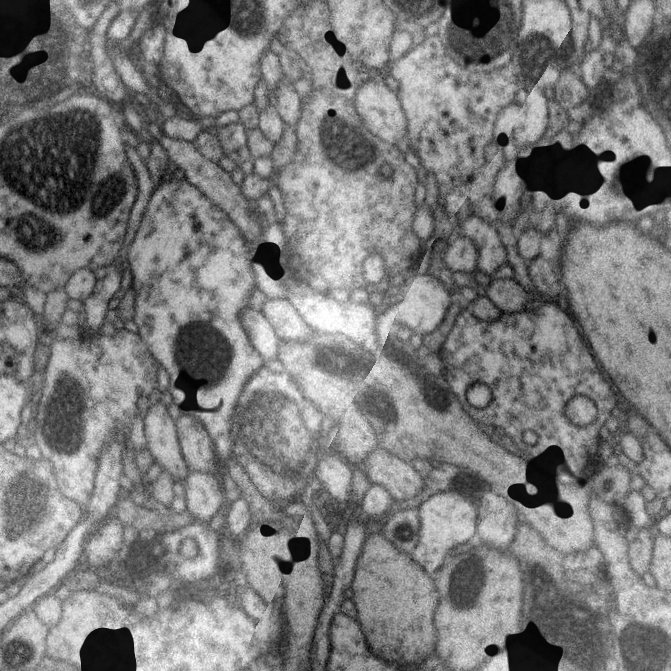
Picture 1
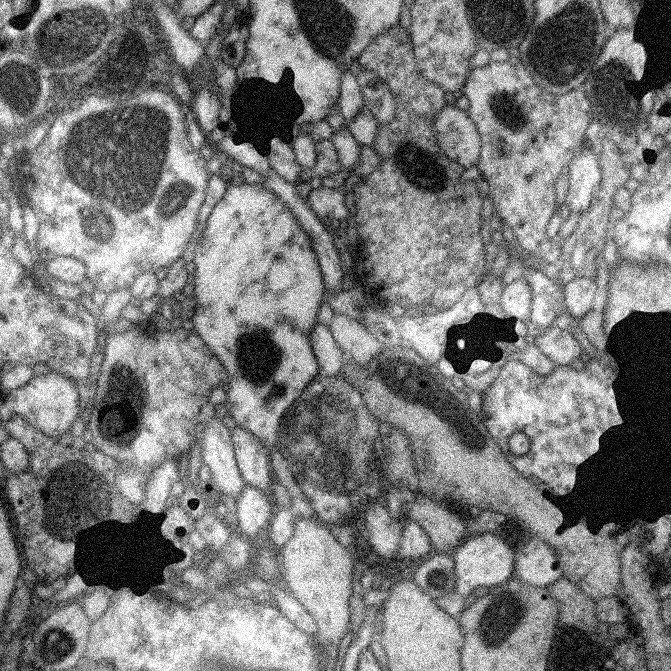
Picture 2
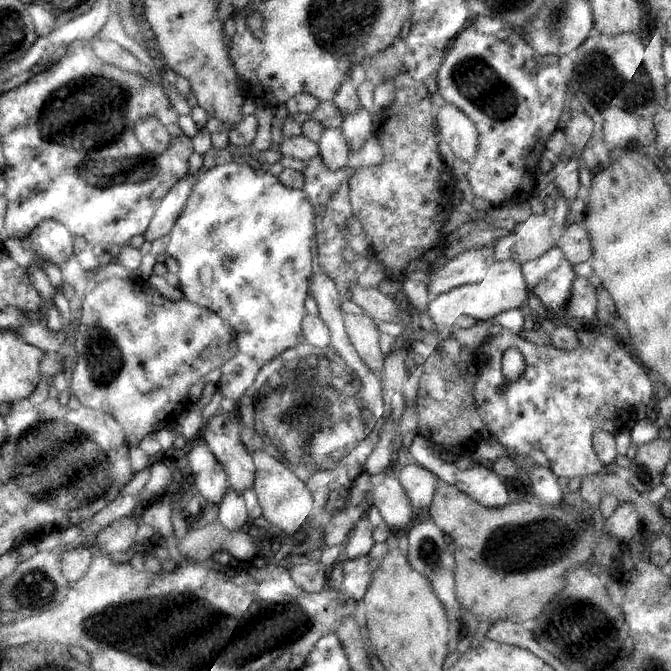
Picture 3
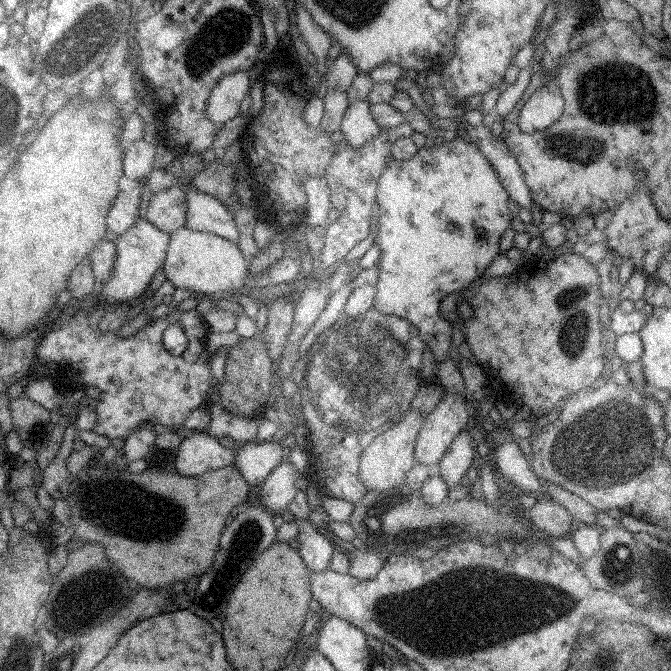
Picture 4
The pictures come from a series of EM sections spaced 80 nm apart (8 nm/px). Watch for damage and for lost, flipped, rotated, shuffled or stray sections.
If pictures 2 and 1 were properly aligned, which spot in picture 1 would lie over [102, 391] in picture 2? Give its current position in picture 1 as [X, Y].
[47, 394]

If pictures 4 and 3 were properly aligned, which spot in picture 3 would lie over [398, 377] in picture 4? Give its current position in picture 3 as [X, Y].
[277, 410]

